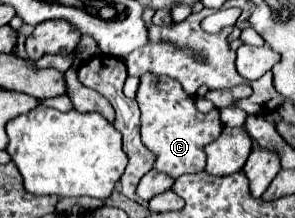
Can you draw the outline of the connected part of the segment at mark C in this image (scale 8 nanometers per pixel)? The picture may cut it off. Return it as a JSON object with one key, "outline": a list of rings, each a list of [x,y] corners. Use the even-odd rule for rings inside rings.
{"outline":[[[151,72],[139,78],[137,102],[141,108],[141,138],[151,152],[155,152],[155,170],[167,172],[169,176],[197,174],[205,170],[205,146],[219,138],[223,124],[219,120],[219,110],[207,114],[199,112],[195,98],[189,96],[181,84],[169,76],[155,76]]]}

